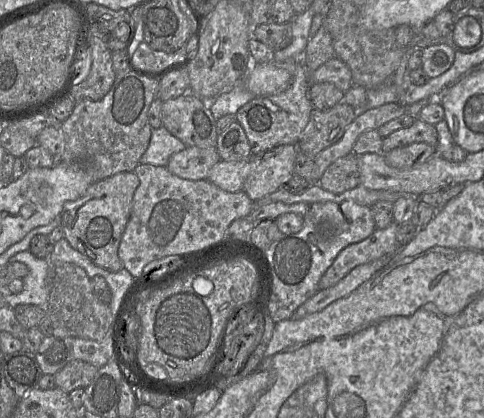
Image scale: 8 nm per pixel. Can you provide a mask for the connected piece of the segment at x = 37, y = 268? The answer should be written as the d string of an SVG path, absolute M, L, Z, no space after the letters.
M29 250L13 255L9 263L20 262L27 266L28 274L22 279L23 289L18 294L7 294L4 303L11 308L18 305L35 305L46 308L53 286L53 266L47 259L34 256Z

